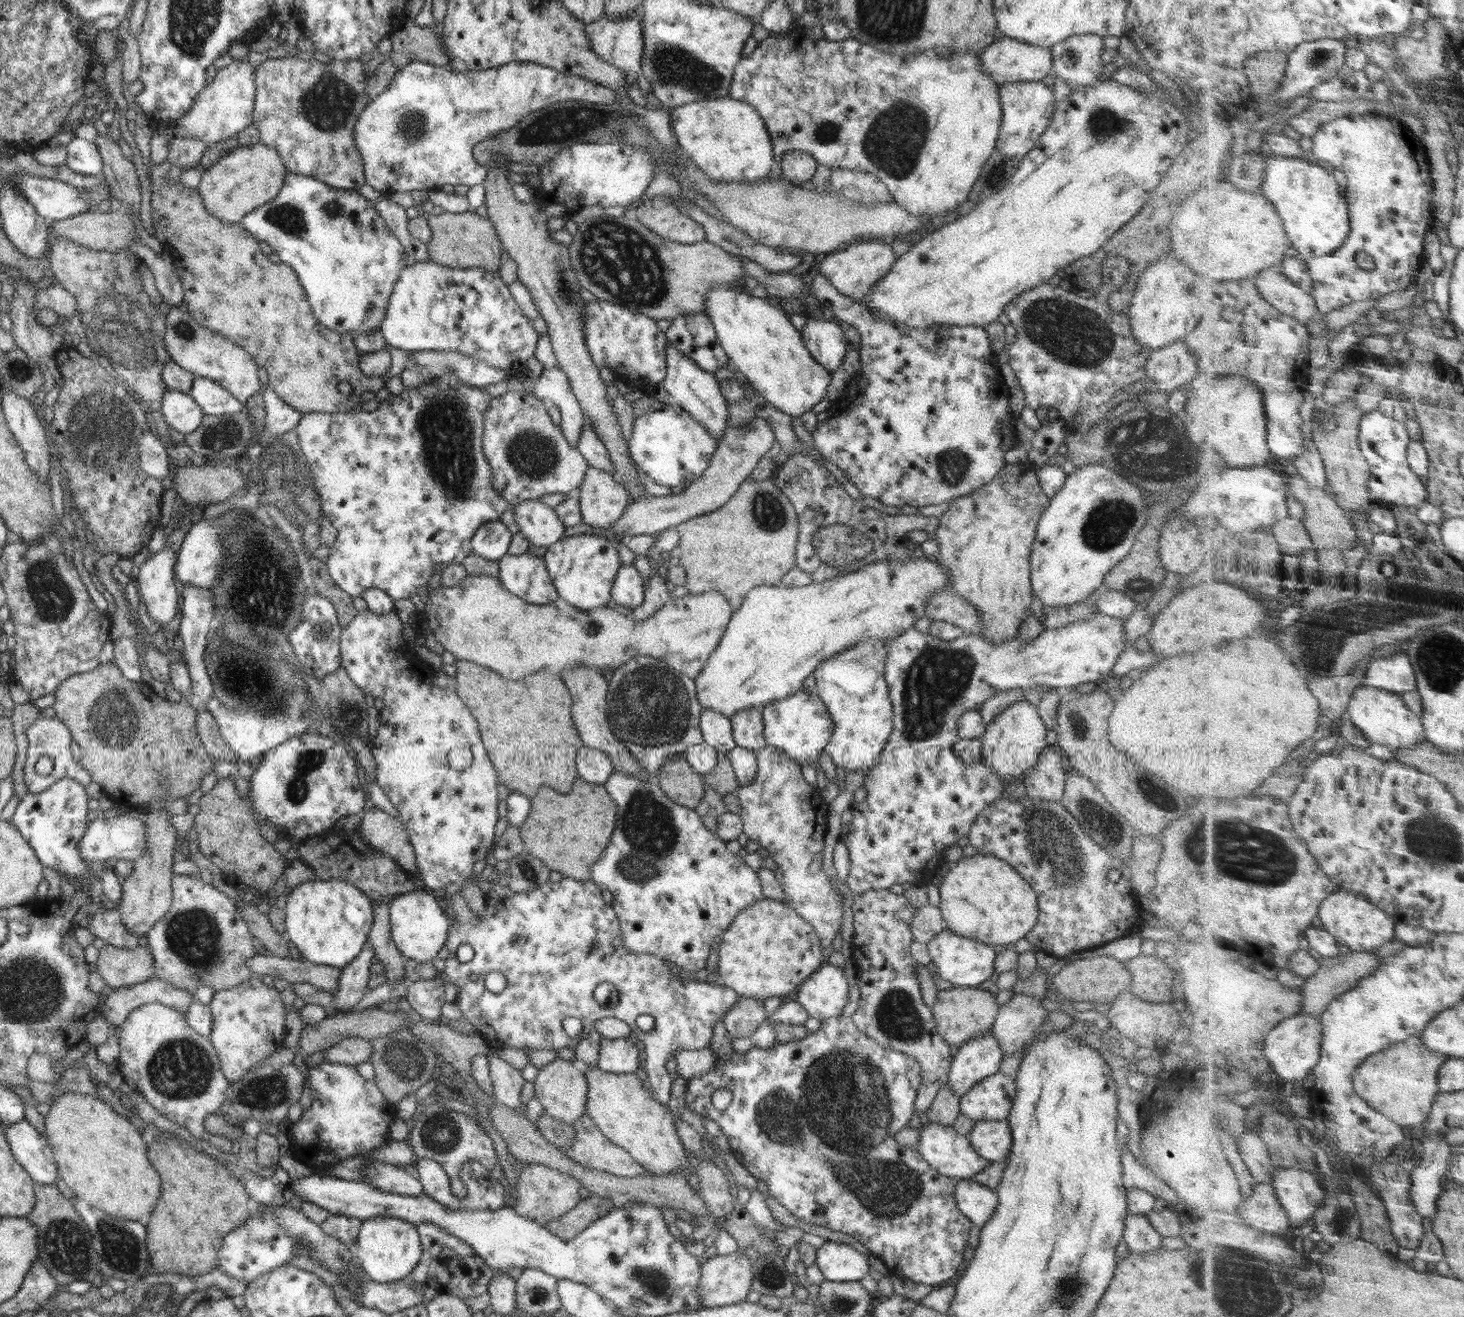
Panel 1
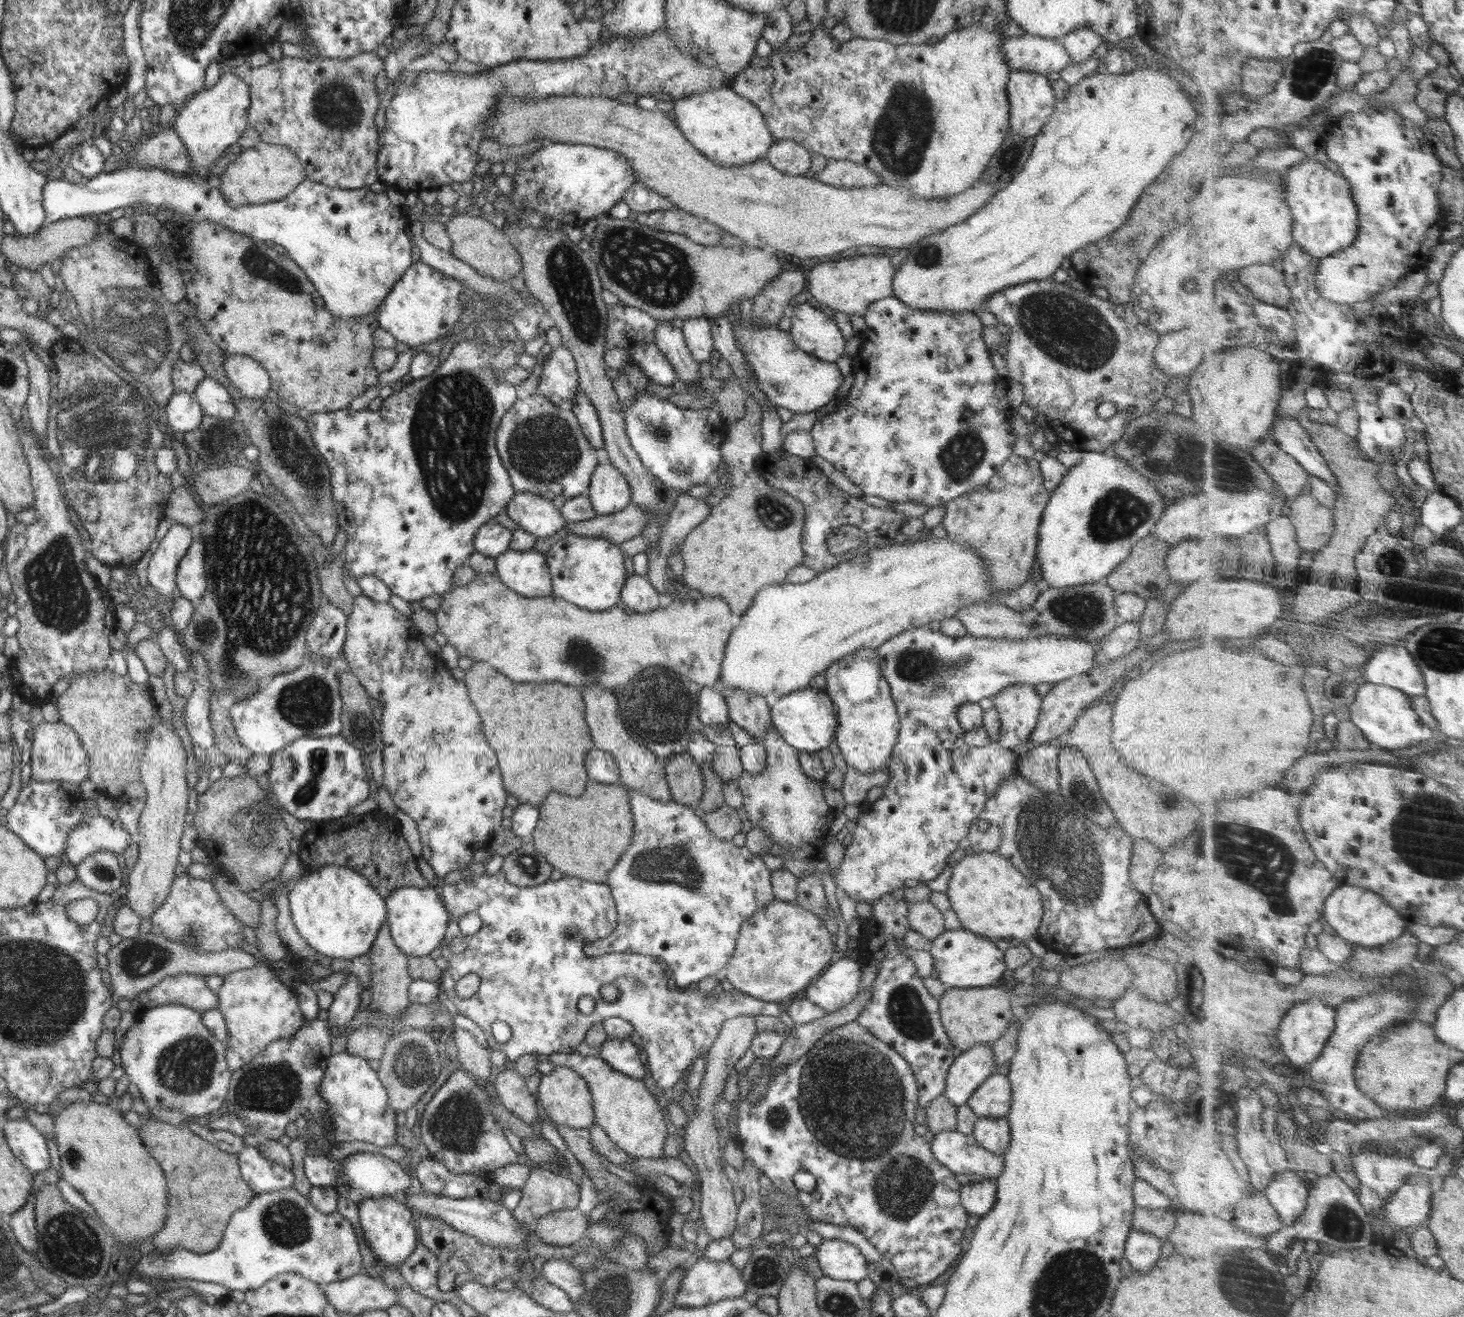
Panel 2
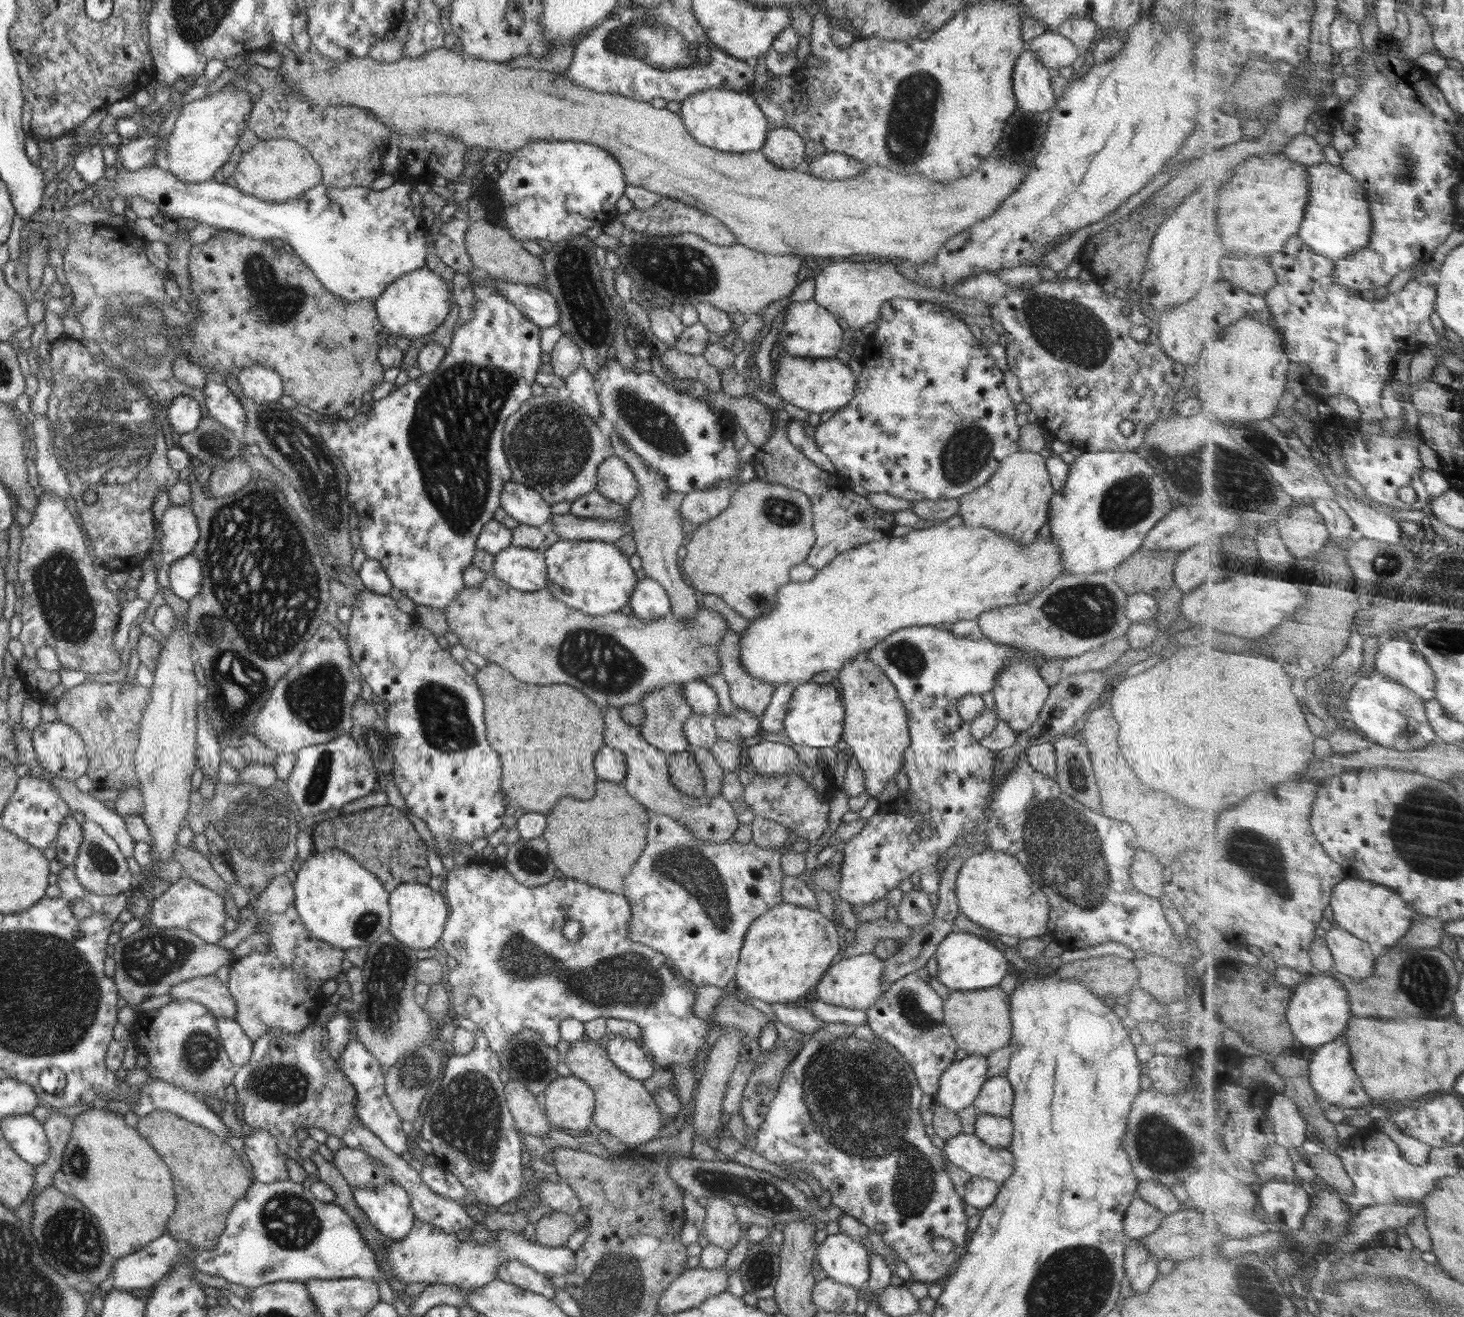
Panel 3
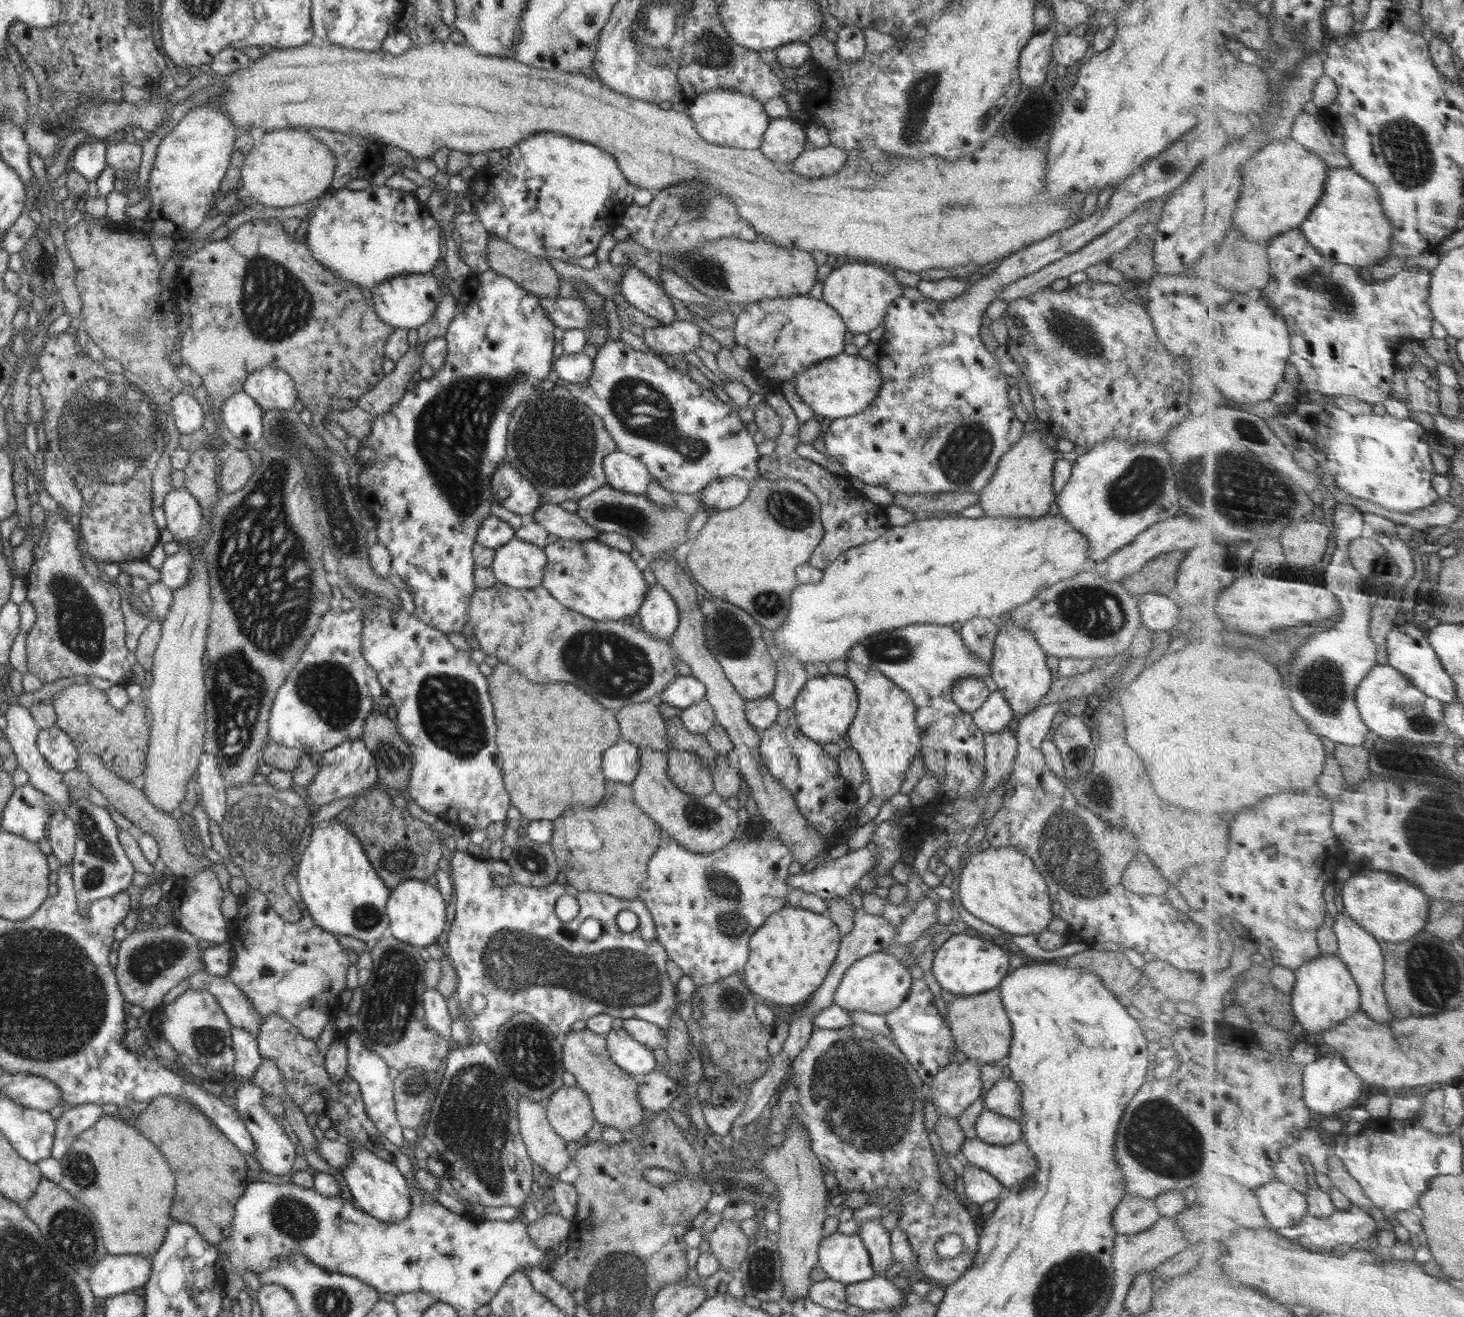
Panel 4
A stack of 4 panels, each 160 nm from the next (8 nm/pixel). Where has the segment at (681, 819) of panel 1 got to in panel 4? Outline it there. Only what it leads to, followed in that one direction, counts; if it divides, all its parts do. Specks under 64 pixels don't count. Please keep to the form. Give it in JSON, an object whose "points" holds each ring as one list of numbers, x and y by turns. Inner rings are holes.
{"points":[[663,832,663,835,665,835,663,841,658,845,658,848,654,851,654,854,648,861,647,877,639,886,640,892,638,892,638,899,641,899,642,902,644,902,652,915,658,942,664,947,664,950,667,952,667,957,674,961,683,974,689,976,696,986,700,986,701,984,712,984,717,980,735,976,736,974,742,974,743,968,749,957,750,937,754,934,755,930,758,930,759,926,762,926,762,923,770,916,770,914,784,908,788,904,787,896,789,886,787,885,787,877,790,875,789,866,794,860,792,851,789,849,788,845,785,845,782,841,778,840,778,838,765,837,760,839,760,841,745,839,732,840,720,850,715,850,708,854,698,854,694,851,686,850,671,836,668,836,666,832]]}

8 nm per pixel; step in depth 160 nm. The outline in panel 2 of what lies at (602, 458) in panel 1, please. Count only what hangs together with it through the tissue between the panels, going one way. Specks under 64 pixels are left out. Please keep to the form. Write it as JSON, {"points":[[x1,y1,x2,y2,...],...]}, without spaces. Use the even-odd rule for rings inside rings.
{"points":[[581,390,573,400,570,409,578,419,579,427,582,429,582,434,588,440,589,445,593,446,596,451,602,450,604,448,603,432,598,413,596,413,594,406,591,405,590,399]]}

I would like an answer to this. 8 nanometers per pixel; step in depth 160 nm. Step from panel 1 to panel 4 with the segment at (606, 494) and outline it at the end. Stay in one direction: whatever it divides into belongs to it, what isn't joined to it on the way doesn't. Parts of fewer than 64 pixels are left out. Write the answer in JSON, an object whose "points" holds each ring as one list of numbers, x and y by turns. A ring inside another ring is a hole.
{"points":[[618,450,604,457,603,471,608,485,630,494,644,494,654,480,642,461]]}

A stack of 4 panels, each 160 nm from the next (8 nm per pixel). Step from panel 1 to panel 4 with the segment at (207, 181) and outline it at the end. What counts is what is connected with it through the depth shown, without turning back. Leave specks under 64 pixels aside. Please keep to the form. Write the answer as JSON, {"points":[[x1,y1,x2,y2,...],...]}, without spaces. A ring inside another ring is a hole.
{"points":[[305,128,276,129,264,134,245,156,241,170,243,192,263,206,286,208,305,204,330,191,336,174,336,157,318,140]]}

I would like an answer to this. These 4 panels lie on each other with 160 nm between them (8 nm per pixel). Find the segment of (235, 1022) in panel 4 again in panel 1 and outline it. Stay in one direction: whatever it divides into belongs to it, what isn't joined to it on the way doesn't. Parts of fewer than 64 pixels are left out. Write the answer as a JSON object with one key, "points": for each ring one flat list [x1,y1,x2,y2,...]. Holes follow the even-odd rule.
{"points":[[150,978,140,984,109,988,103,993,100,1013,110,1025,121,1025,132,1009,155,1002,185,1013,198,994,190,994,163,980]]}

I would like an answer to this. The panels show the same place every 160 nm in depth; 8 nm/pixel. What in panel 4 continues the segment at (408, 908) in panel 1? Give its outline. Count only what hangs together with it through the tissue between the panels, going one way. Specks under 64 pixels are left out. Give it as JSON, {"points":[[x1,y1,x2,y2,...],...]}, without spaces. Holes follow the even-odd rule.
{"points":[[412,879,400,882,390,888,385,910,392,937,419,948,442,939,446,926,446,907,440,892,427,881]]}

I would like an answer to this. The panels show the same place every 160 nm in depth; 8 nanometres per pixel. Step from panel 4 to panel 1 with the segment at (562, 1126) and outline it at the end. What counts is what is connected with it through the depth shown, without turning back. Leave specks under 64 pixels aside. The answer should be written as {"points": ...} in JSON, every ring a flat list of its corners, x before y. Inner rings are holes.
{"points":[[557,1058,539,1069,533,1083,535,1098,551,1118,573,1125,587,1112,587,1078,579,1064]]}

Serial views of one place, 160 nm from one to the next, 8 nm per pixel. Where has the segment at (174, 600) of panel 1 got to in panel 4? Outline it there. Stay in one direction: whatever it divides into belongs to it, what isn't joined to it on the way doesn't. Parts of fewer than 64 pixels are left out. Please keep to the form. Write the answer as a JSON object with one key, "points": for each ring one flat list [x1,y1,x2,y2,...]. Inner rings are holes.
{"points":[[184,486,172,489,166,495,163,509,166,517,166,528,181,545,193,540,204,525,201,506,193,494]]}

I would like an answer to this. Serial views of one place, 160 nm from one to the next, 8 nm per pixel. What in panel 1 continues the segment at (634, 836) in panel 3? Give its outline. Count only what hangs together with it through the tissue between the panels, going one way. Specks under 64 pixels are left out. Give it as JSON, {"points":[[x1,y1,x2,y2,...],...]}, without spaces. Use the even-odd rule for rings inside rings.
{"points":[[578,777,568,792,561,793,542,786,530,802,532,810,518,828,528,852,564,877,589,880,590,867,604,852,616,822,617,804,610,798,606,787]]}

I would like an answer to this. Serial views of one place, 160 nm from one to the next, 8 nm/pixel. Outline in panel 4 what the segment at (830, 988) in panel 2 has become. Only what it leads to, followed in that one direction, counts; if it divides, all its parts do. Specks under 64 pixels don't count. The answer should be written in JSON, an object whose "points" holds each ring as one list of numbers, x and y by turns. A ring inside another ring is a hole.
{"points":[[876,951,854,961,841,976,838,988,834,991,834,1004,848,1011,866,1011,884,1015,898,1008,905,1000,914,978,908,966,890,953]]}

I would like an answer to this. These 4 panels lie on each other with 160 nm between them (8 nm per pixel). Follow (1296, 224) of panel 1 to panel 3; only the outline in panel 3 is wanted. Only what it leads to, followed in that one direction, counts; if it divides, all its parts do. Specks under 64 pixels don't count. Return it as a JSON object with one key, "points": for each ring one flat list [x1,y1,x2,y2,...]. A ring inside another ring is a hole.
{"points":[[1324,163,1310,167,1310,205,1299,235,1318,254,1336,261,1365,249,1372,242,1374,214,1366,187,1342,165]]}

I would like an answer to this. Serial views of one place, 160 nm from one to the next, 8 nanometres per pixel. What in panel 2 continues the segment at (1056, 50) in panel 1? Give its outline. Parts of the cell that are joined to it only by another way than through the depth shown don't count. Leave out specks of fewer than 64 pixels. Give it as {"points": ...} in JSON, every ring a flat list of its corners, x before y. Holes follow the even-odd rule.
{"points":[[1079,28,1074,32,1069,32,1060,38,1060,42,1068,51,1071,63,1084,62,1095,51,1106,46,1104,39,1088,28]]}

